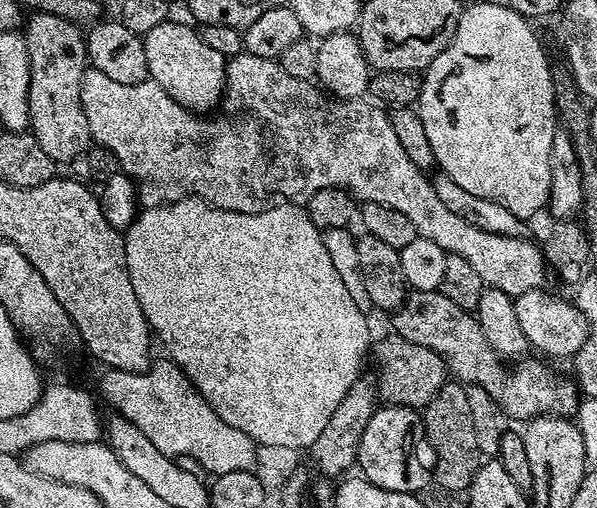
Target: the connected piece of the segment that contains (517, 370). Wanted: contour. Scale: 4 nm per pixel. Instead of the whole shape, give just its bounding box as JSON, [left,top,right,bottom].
[392,290,580,420]

